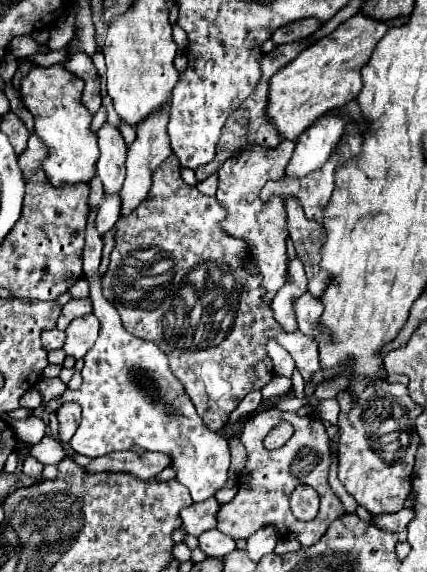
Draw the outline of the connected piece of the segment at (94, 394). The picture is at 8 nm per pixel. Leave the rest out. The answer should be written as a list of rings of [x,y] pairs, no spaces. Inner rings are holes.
[[[88,224],[84,276],[90,284],[94,316],[100,320],[100,336],[83,358],[80,390],[66,390],[60,396],[62,402],[78,402],[82,408],[82,419],[70,440],[70,446],[78,454],[92,458],[116,450],[130,450],[132,446],[140,446],[148,452],[168,454],[176,480],[190,490],[192,500],[208,500],[224,486],[228,478],[228,440],[220,432],[212,432],[198,416],[182,382],[172,374],[168,356],[154,342],[142,340],[124,330],[116,308],[102,296],[98,272],[100,256],[102,238],[98,232],[94,232],[94,224]]]

